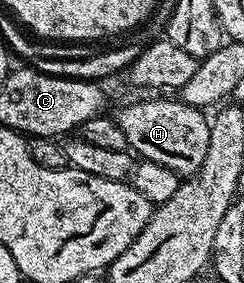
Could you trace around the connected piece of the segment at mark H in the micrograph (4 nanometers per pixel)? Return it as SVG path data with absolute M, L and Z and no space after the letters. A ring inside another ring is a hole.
M148 96L145 102L132 102L114 114L118 128L128 141L128 150L135 152L146 162L162 164L162 168L170 168L181 176L191 176L202 168L202 160L206 160L206 148L210 145L210 122L205 111L198 106L186 104L176 96Z

